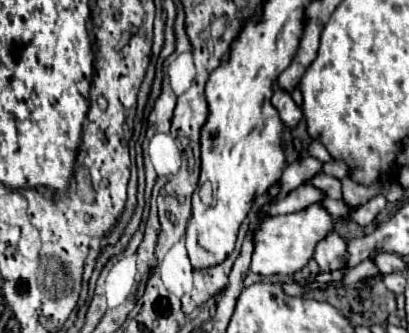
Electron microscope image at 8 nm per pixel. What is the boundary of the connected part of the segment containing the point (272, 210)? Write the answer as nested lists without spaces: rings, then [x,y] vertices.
[[[304,183],[300,187],[296,187],[294,191],[290,191],[282,201],[276,201],[272,205],[268,205],[264,209],[266,215],[284,215],[284,213],[294,213],[294,211],[302,211],[306,209],[306,205],[312,203],[320,203],[324,199],[324,193],[316,187],[312,187],[310,183]]]

